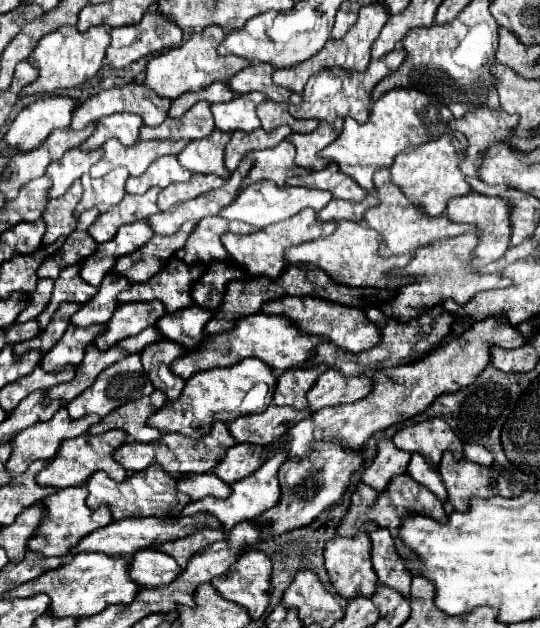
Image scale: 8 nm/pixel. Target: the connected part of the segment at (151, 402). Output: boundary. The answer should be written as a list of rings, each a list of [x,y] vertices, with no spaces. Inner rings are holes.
[[[154,391],[152,395],[126,403],[124,407],[118,407],[116,411],[112,411],[112,415],[106,415],[100,423],[92,425],[88,429],[88,433],[98,435],[110,429],[122,429],[128,437],[132,437],[134,441],[156,441],[158,439],[158,431],[150,429],[146,425],[146,419],[160,409],[166,403],[166,395],[162,391]]]

